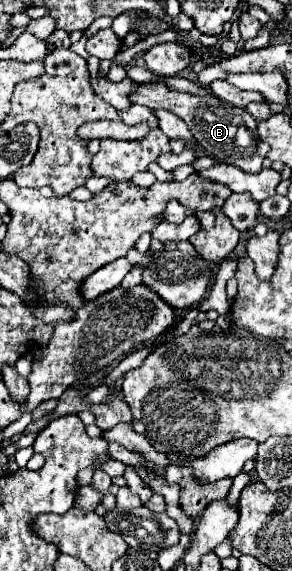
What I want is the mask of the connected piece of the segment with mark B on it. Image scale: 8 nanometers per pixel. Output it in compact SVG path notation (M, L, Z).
M142 83L132 93L132 103L150 107L154 111L166 109L178 115L194 139L200 143L202 153L212 157L216 163L236 165L248 173L256 173L262 169L262 161L268 153L268 145L260 139L256 131L256 119L242 107L234 107L230 103L218 103L216 97L196 97L182 91L170 91L164 83Z

